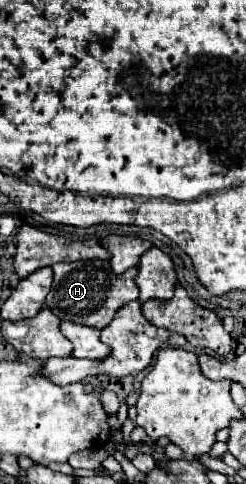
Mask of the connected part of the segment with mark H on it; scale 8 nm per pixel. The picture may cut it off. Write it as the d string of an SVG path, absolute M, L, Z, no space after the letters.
M81 260L81 262L69 262L69 264L55 264L53 266L53 286L47 294L47 306L61 318L71 320L75 324L93 326L93 328L105 328L115 312L139 298L139 288L135 286L135 274L137 268L129 268L123 274L115 274L111 270L109 260Z

